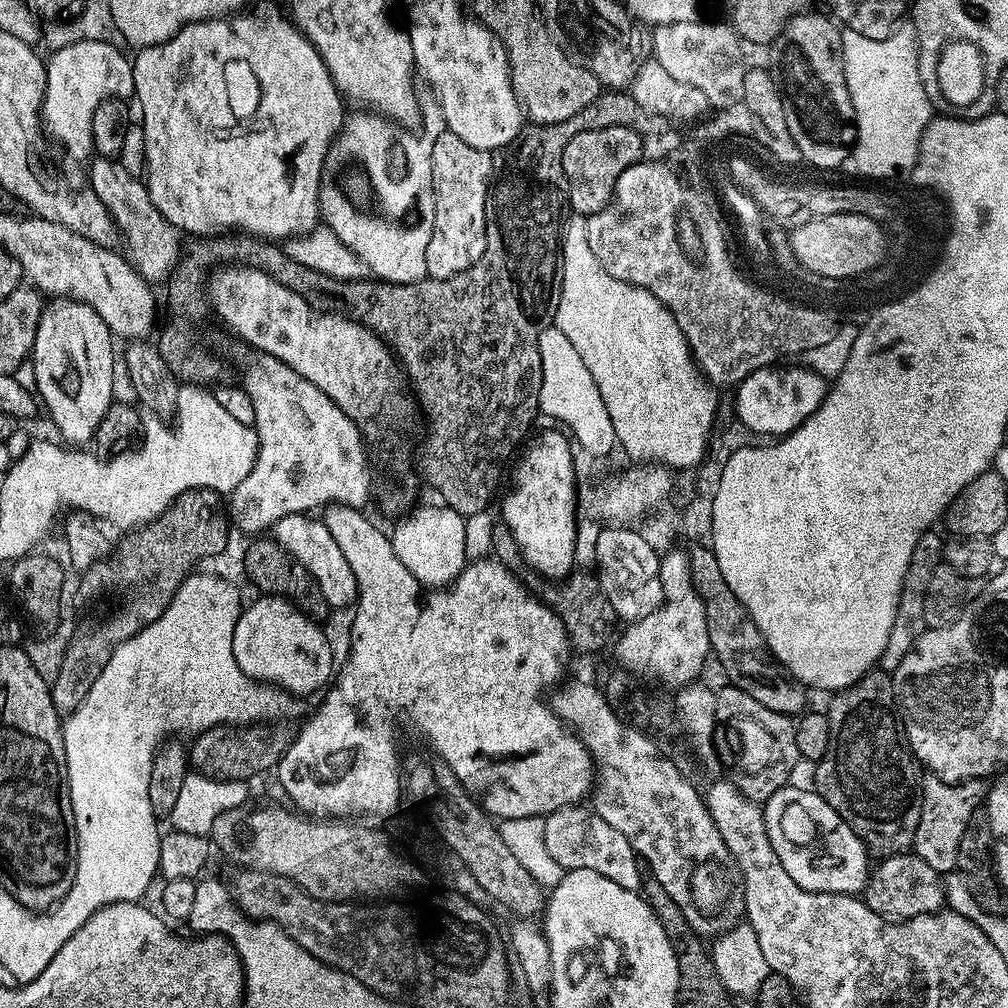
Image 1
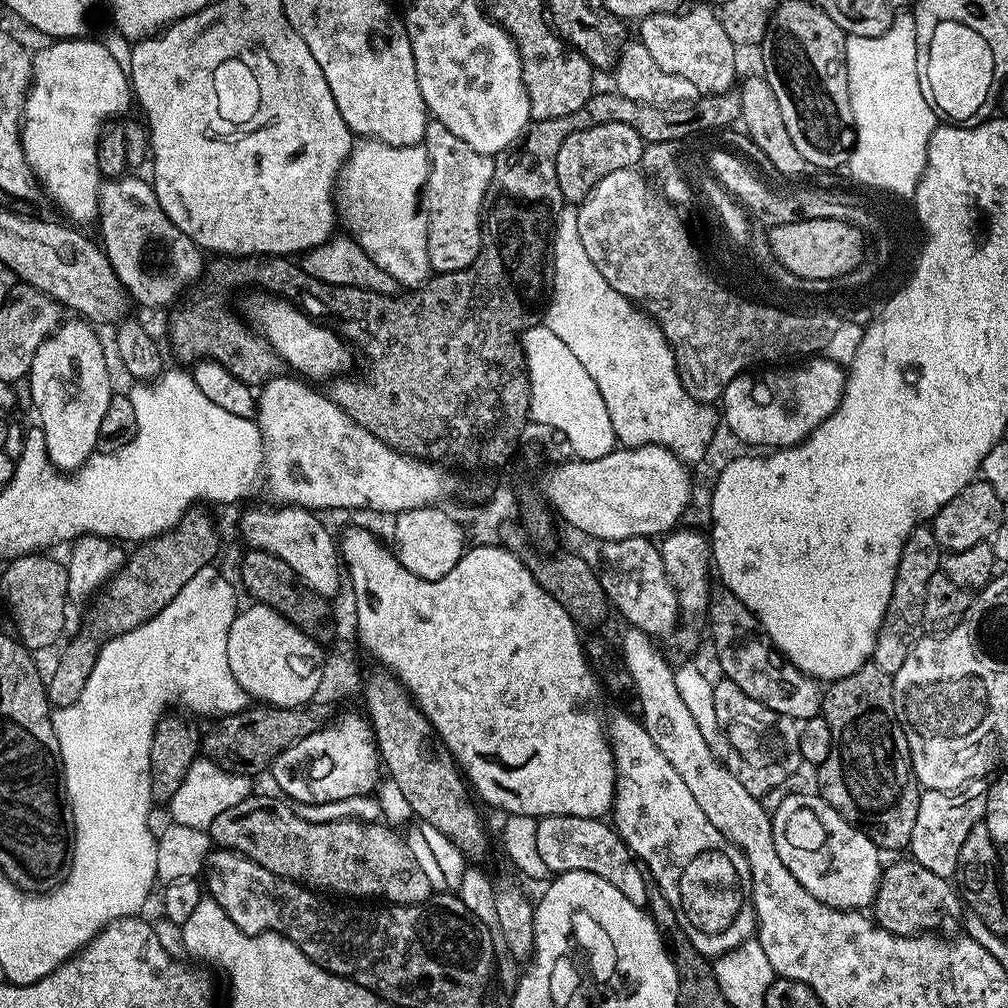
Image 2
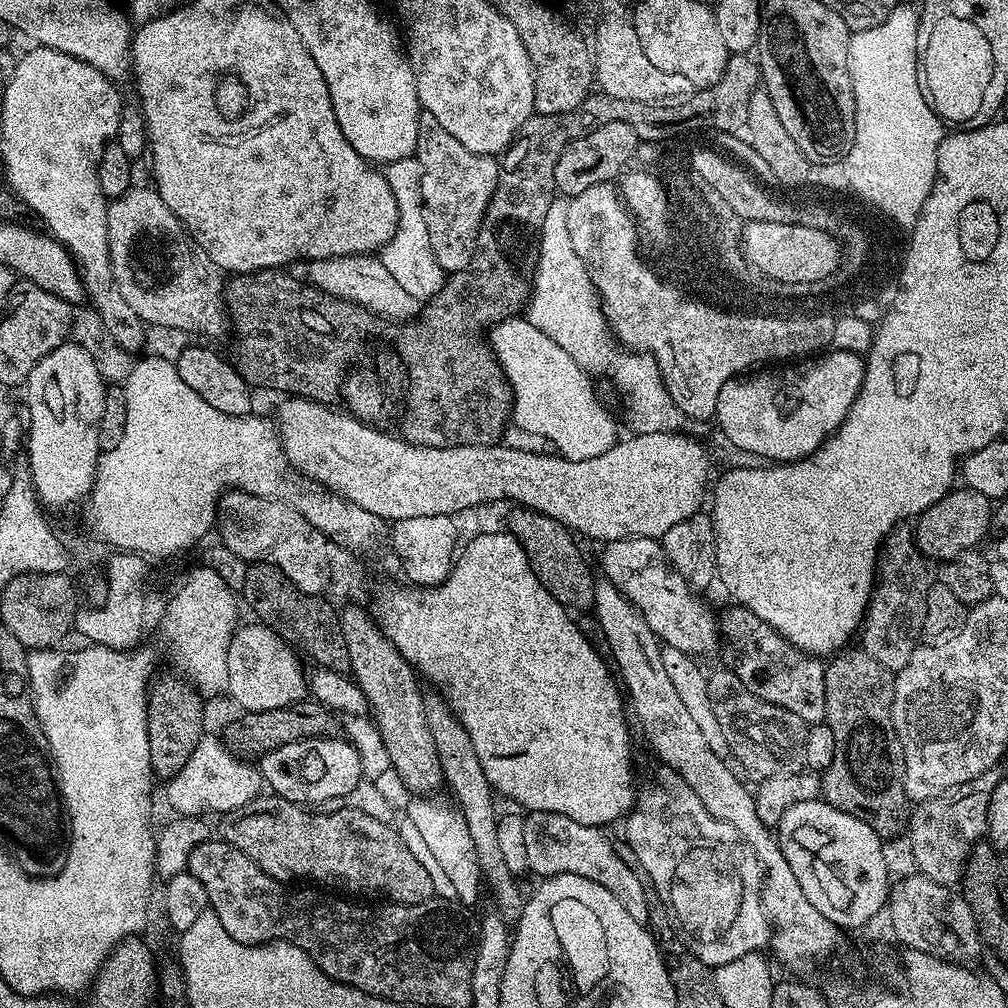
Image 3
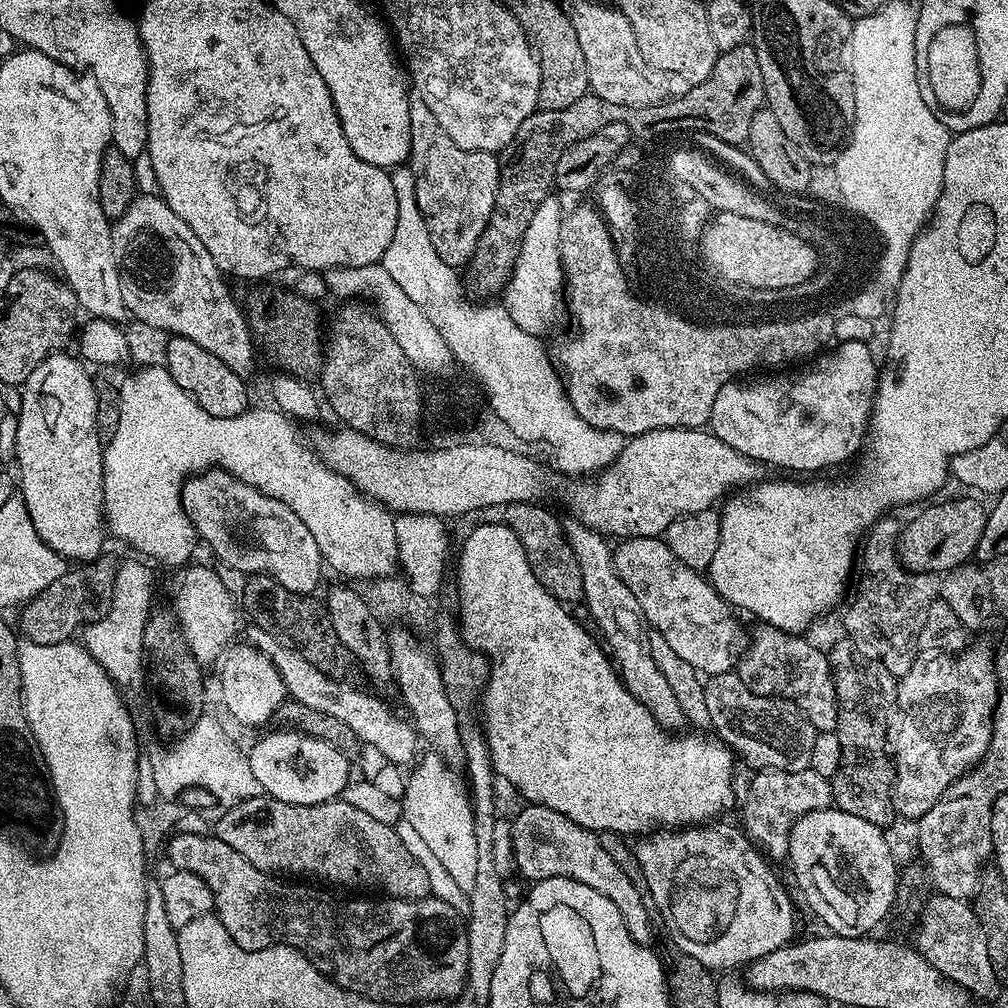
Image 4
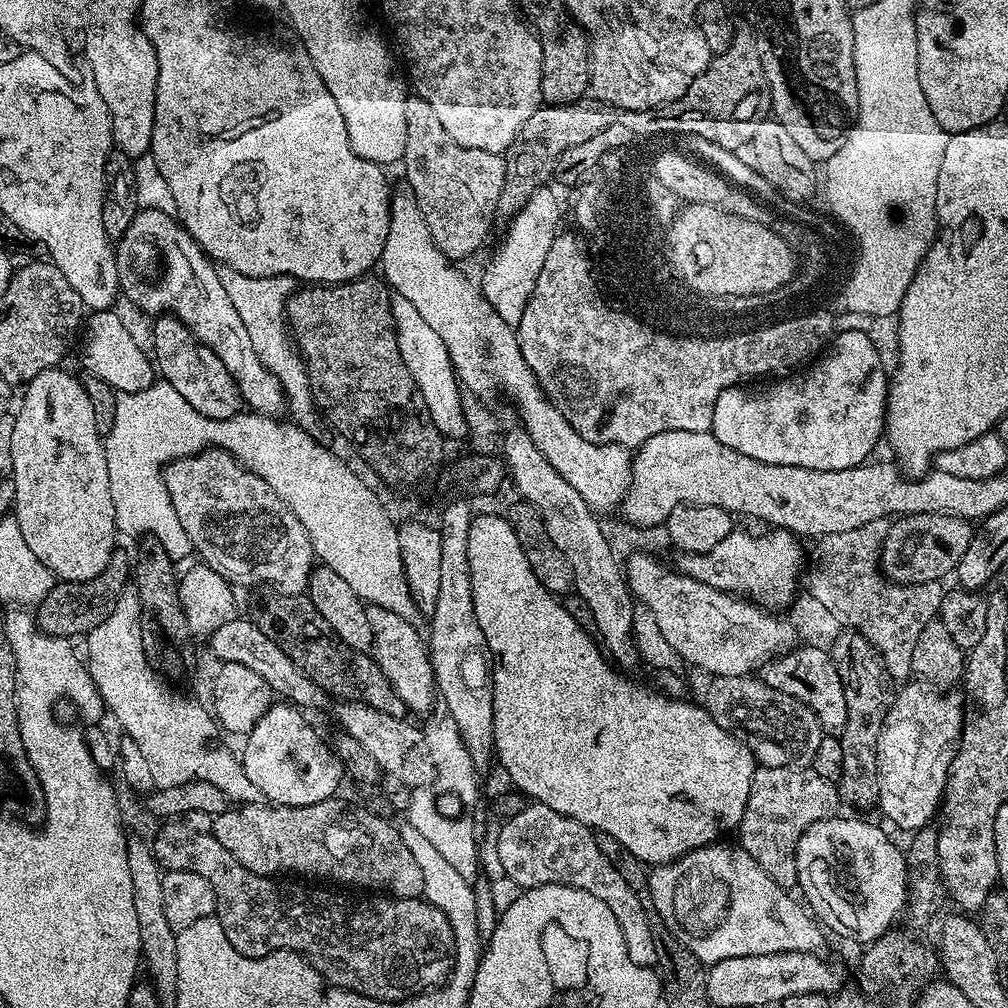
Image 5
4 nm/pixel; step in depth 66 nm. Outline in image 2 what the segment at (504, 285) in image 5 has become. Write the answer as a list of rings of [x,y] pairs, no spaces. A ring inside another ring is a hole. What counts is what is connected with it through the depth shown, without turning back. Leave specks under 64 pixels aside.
[[[572,206],[561,207],[554,220],[554,235],[550,240],[550,295],[542,320],[562,338],[562,342],[566,342],[566,346],[570,346],[578,362],[586,366],[586,374],[594,378],[594,386],[598,386],[598,394],[602,394],[602,402],[606,402],[606,410],[610,413],[610,426],[614,426],[614,434],[623,447],[657,444],[669,448],[689,466],[695,466],[707,454],[716,436],[717,409],[715,412],[711,403],[694,399],[684,389],[676,368],[675,351],[668,345],[659,324],[631,300],[618,294],[618,290],[602,278],[598,266],[590,262],[590,254],[586,254],[586,246],[582,246],[582,238],[578,238],[578,218],[576,208]]]

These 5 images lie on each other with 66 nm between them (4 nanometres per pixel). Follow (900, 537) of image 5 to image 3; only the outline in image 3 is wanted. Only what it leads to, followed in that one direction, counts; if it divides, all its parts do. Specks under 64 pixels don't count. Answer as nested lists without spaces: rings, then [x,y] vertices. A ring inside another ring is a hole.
[[[967,486],[953,487],[934,506],[921,512],[914,524],[916,545],[925,556],[953,559],[963,552],[971,552],[984,540],[984,535],[992,528],[993,501],[986,494]]]

